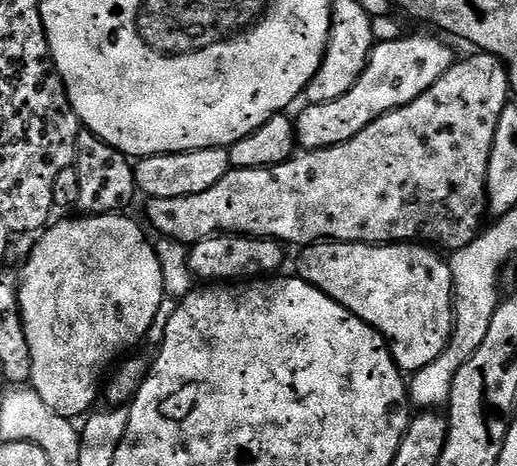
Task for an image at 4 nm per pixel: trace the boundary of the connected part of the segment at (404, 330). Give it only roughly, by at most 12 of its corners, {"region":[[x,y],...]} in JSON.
{"region":[[320,242],[298,279],[382,334],[410,374],[455,325],[451,266],[406,244]]}

